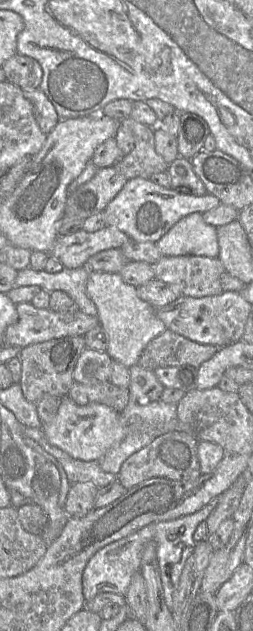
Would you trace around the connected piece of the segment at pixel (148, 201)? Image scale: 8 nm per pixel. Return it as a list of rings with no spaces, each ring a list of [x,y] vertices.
[[[133,178],[127,181],[103,212],[106,226],[116,227],[132,240],[156,243],[183,217],[195,212],[202,214],[220,203],[217,197],[209,193],[195,196],[173,188],[164,188],[150,179]]]

